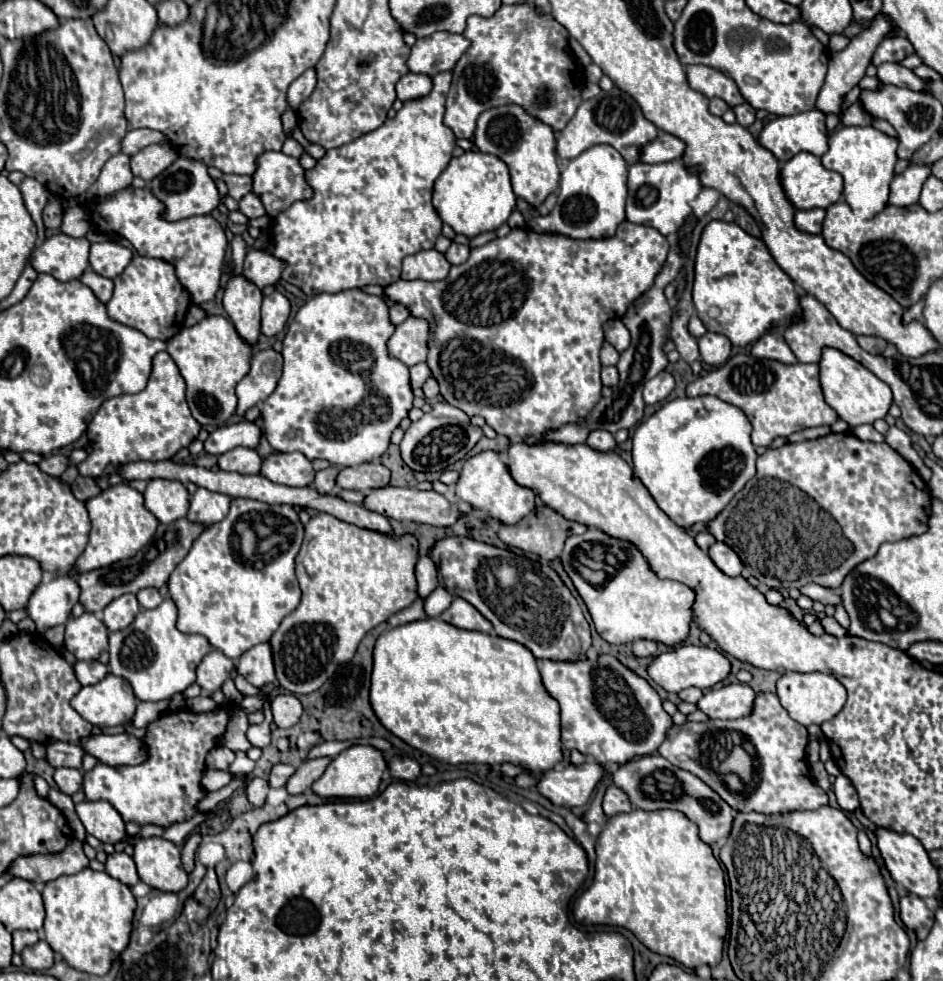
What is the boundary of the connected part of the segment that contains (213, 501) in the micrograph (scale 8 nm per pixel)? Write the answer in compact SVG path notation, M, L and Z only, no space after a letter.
M200 489L192 495L190 509L188 509L188 519L190 521L200 521L206 525L218 523L228 515L230 509L230 497L224 497L222 493L212 493L208 489Z

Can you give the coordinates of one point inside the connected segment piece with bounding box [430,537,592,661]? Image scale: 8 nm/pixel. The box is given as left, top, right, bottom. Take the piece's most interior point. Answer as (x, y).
(525, 601)

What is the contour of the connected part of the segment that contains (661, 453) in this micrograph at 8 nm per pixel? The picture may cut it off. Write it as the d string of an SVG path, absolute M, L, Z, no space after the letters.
M700 395L668 401L636 427L632 437L634 475L646 485L658 507L676 525L688 527L692 523L706 523L716 517L756 473L756 451L750 441L750 431L752 427L744 411L718 397Z

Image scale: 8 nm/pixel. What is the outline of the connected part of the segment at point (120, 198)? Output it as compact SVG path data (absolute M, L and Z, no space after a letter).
M130 185L110 195L108 199L100 201L92 209L90 219L94 229L102 231L104 235L126 237L134 245L138 255L158 257L172 263L176 267L176 275L180 283L192 295L192 301L196 305L212 301L220 289L222 265L224 265L224 255L228 247L224 229L212 215L168 221L164 219L164 213L166 213L166 205L152 193L150 187L136 189Z

